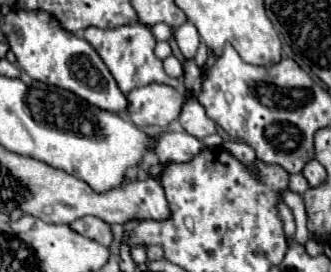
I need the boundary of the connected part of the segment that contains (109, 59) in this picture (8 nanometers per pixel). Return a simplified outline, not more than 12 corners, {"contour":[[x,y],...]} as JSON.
{"contour":[[141,23],[89,27],[83,35],[119,89],[181,87],[155,57]]}

